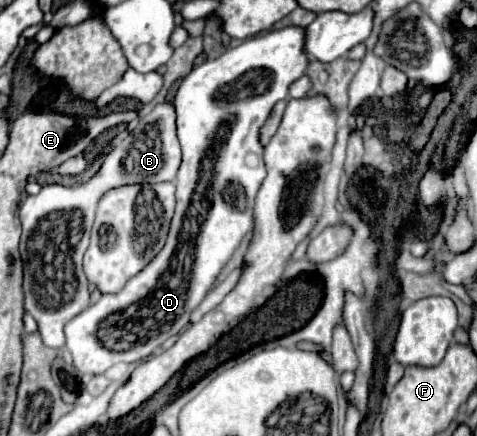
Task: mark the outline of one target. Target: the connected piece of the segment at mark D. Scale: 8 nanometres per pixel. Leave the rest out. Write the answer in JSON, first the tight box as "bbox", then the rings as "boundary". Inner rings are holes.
{"bbox":[66,26,308,374],"boundary":[[[290,26],[284,30],[270,30],[264,36],[250,38],[240,46],[230,48],[216,60],[204,62],[182,80],[174,96],[182,164],[176,176],[176,212],[170,224],[166,246],[140,274],[130,278],[118,294],[104,294],[96,304],[88,306],[66,324],[66,348],[72,354],[74,366],[82,374],[104,374],[118,362],[140,362],[160,348],[170,336],[178,334],[190,322],[190,312],[204,300],[212,282],[240,246],[242,238],[254,230],[254,198],[262,180],[266,178],[260,130],[274,104],[282,98],[288,98],[288,86],[304,74],[308,58],[302,46],[304,28]],[[220,130],[224,134],[220,142],[216,142]],[[206,158],[212,162],[212,176],[206,188],[198,188]]]}

